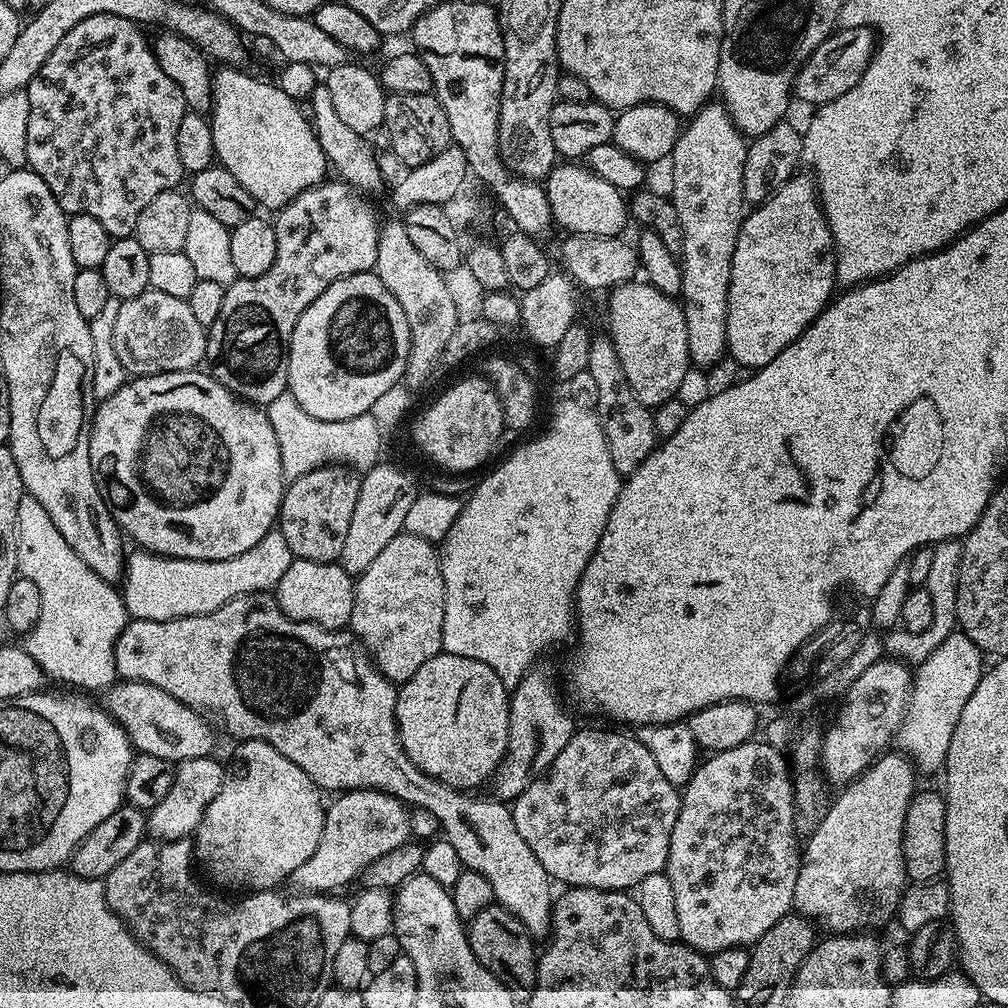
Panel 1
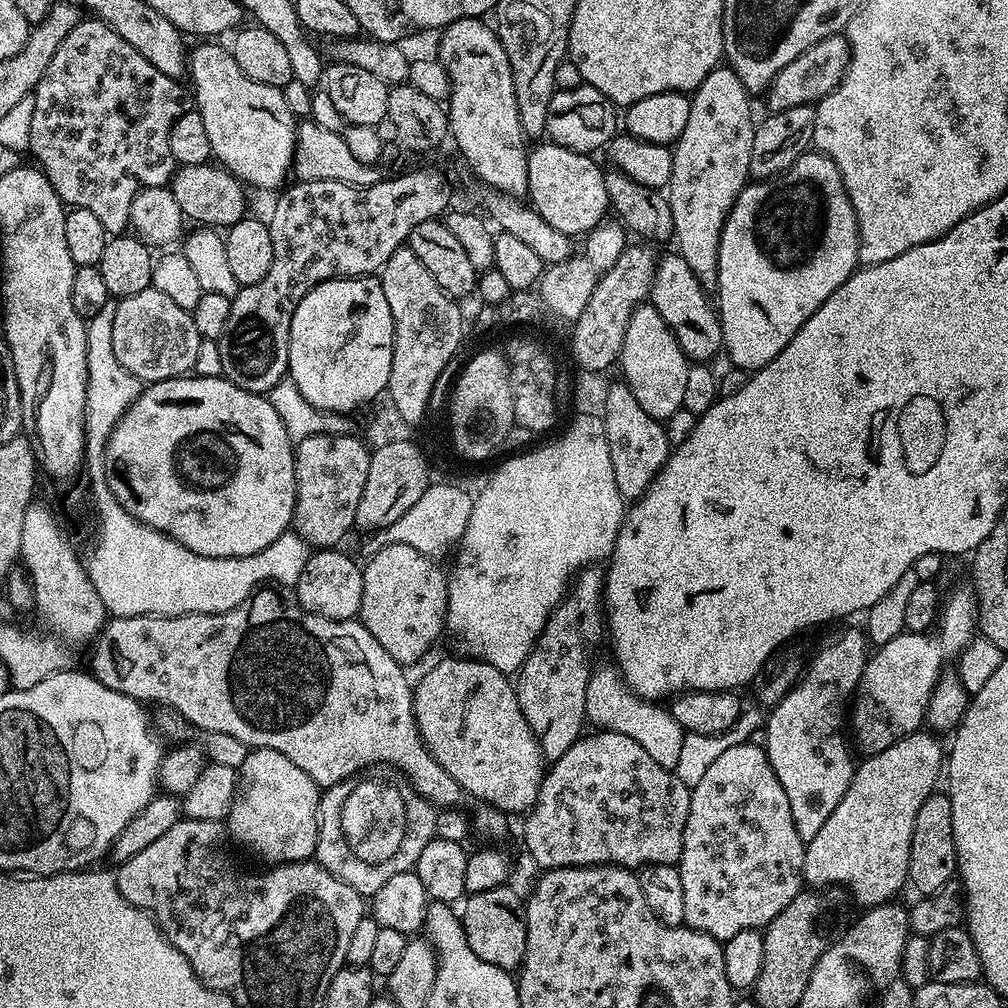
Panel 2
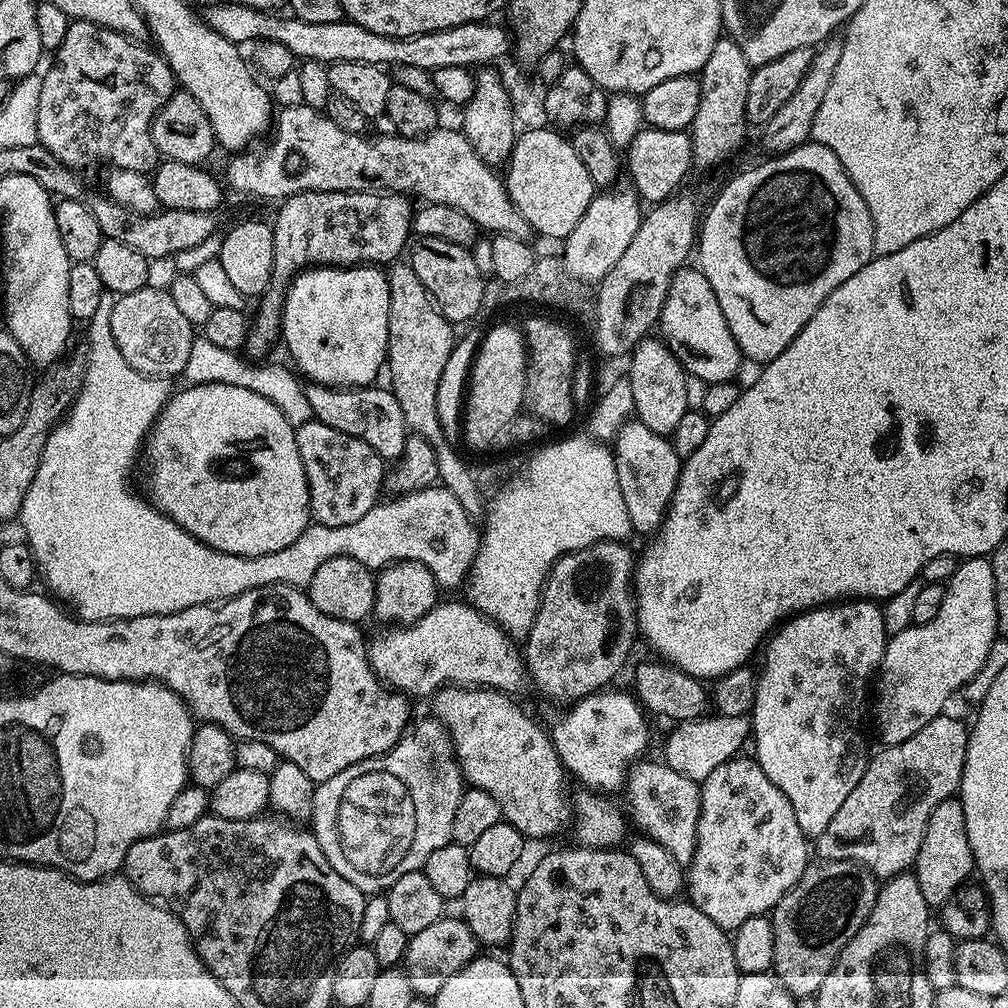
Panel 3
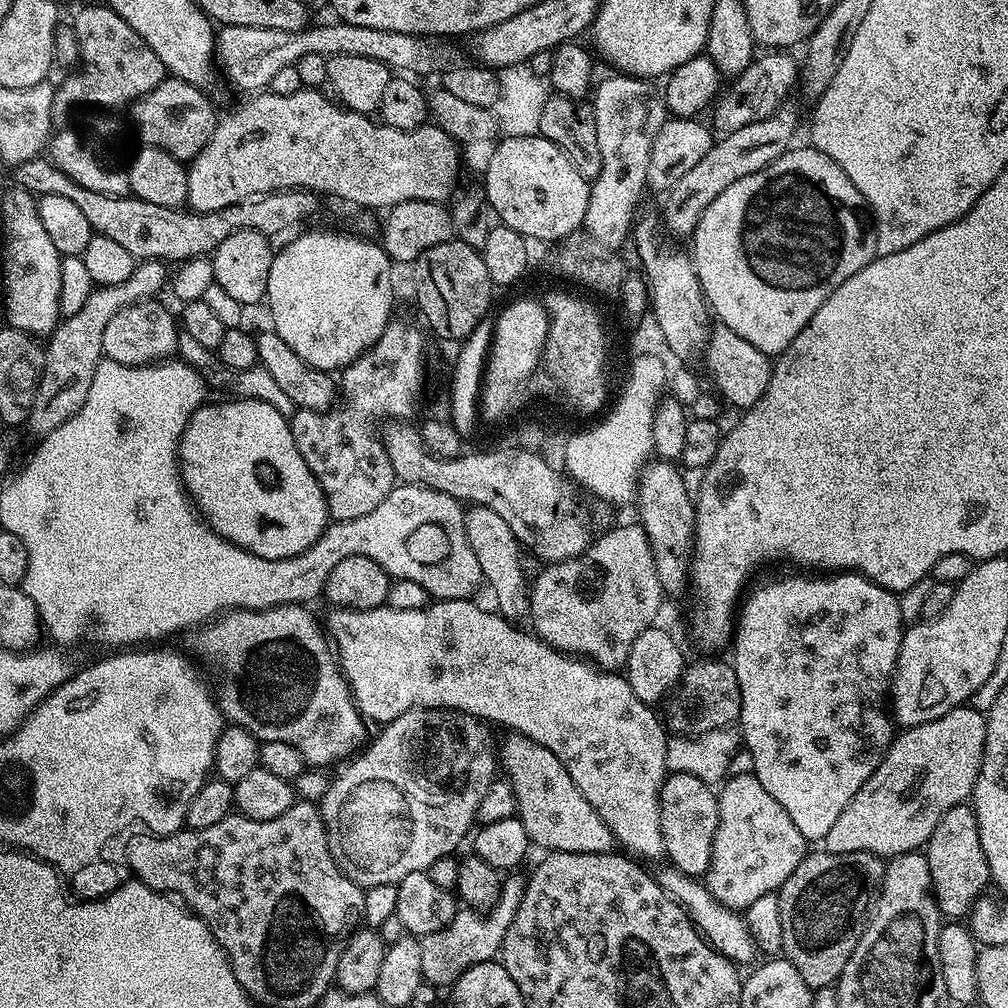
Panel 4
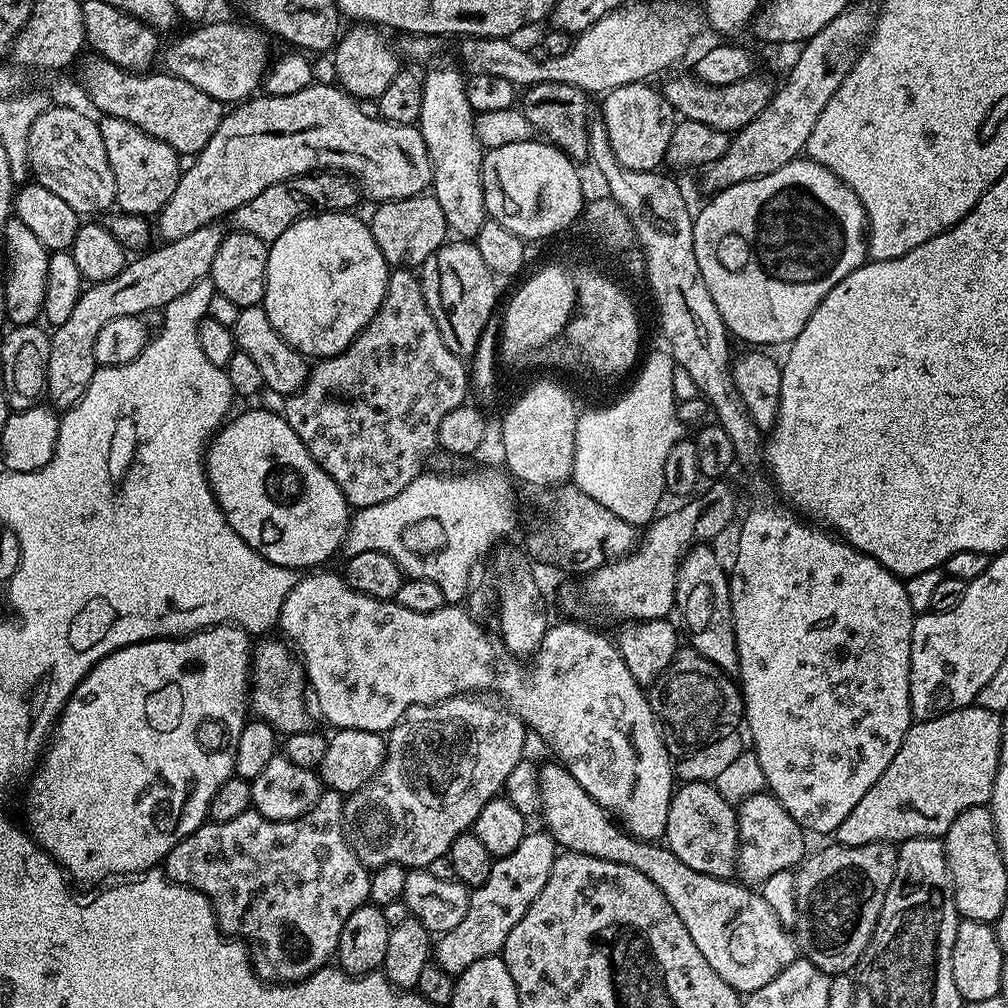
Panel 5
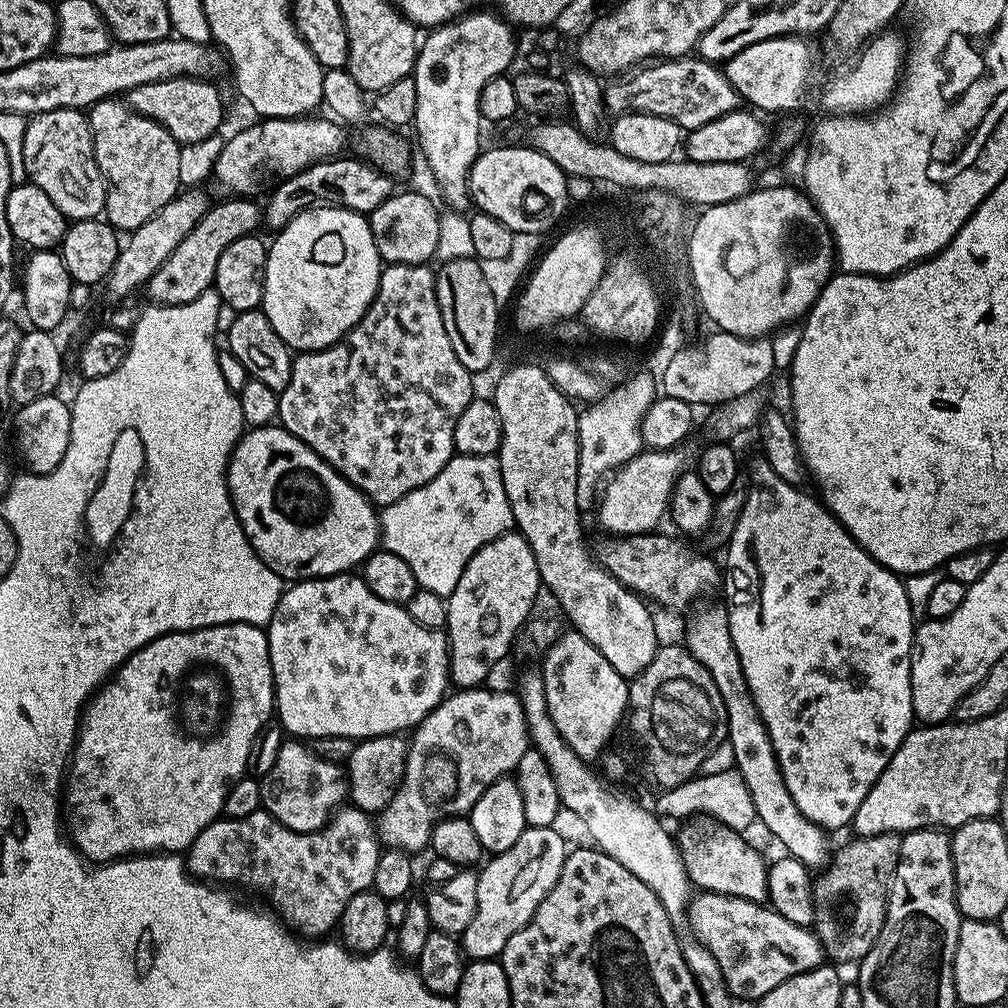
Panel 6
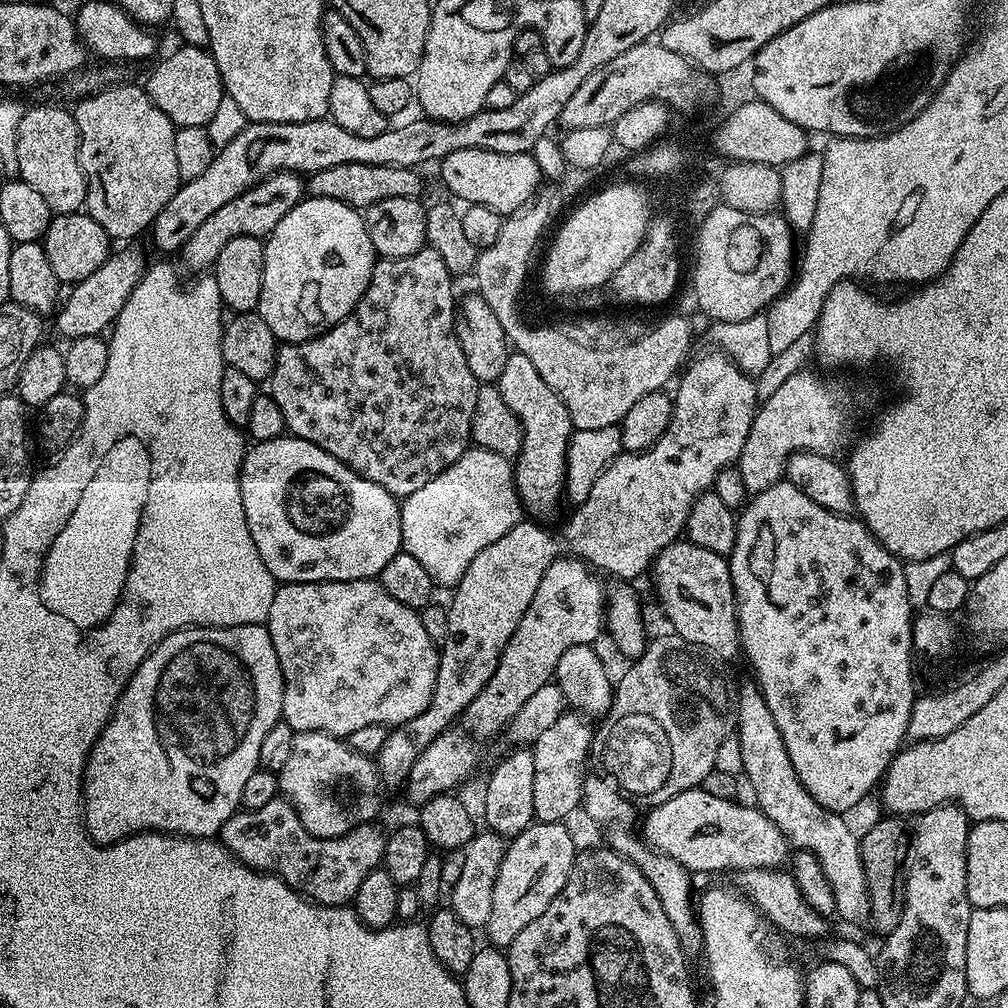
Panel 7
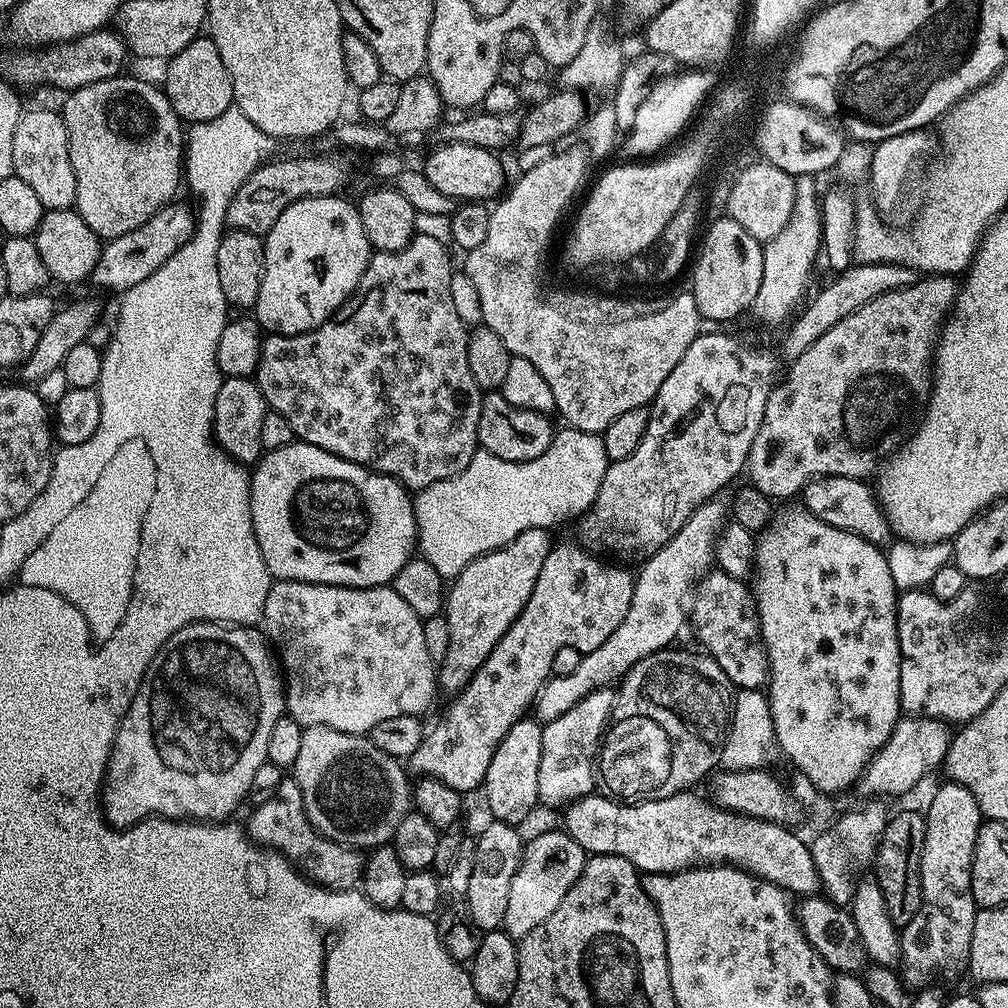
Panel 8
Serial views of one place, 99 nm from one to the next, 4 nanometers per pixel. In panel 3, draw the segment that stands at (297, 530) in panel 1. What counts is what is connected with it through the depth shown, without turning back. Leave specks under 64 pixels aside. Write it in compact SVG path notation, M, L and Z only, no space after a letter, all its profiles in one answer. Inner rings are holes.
M310 419L305 424L295 425L296 441L298 442L298 454L302 454L302 470L306 470L306 482L310 490L310 510L312 511L312 520L322 526L346 526L350 522L358 522L358 518L362 518L365 514L370 514L370 510L374 505L381 503L382 495L386 488L386 462L380 455L370 446L366 446L366 442L362 442L358 438L354 438L350 434L342 434L338 430L334 430L330 426L326 426L321 420Z

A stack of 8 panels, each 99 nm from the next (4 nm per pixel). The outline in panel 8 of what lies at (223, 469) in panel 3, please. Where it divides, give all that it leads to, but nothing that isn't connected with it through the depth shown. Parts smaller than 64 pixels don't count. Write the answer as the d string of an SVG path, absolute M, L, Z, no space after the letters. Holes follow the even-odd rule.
M293 442L273 452L264 452L251 469L250 483L252 485L250 514L254 522L254 534L258 538L258 550L262 550L262 558L266 562L268 572L276 580L297 580L307 584L337 584L343 588L379 588L391 585L398 572L402 570L402 566L406 566L406 562L413 559L414 553L417 551L416 515L412 509L414 500L409 489L392 476L383 476L380 472L371 472L368 468L338 458L313 444Z

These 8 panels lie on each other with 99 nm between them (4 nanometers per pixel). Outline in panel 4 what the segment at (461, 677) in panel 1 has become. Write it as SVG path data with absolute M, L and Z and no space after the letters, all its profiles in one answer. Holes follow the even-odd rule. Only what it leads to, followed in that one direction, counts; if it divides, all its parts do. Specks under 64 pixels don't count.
M508 734L504 744L498 748L498 764L502 769L503 775L512 781L516 791L516 807L518 809L518 818L522 826L526 826L526 834L533 845L536 844L548 852L585 852L586 854L598 854L599 852L611 852L614 848L614 837L610 826L598 818L598 810L586 802L582 790L574 786L574 778L566 774L566 766L550 754L546 746L534 742L530 738L519 734Z

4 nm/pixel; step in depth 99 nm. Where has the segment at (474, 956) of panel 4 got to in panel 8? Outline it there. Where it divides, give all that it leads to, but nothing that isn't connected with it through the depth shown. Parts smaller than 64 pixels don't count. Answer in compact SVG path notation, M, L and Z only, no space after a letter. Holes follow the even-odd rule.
M563 830L544 832L533 840L529 839L524 845L524 858L510 884L503 931L519 942L526 934L530 934L530 930L534 930L534 926L542 926L542 922L546 922L546 918L558 910L558 902L566 898L566 890L578 882L585 859L582 846L578 846L578 842L574 842L574 838L570 838Z

